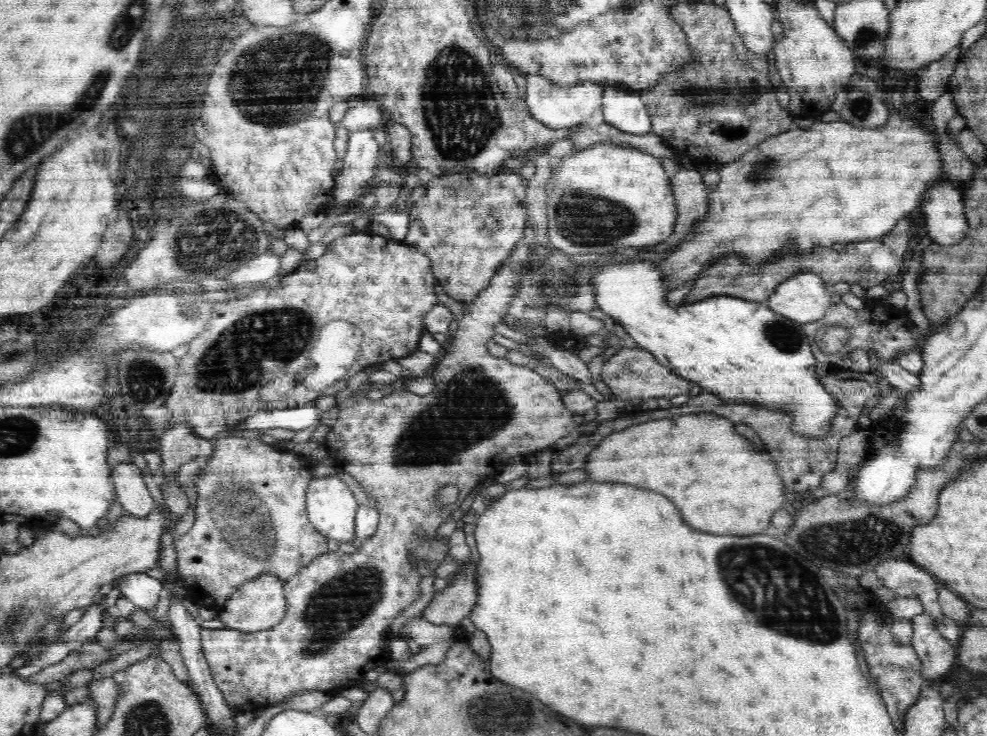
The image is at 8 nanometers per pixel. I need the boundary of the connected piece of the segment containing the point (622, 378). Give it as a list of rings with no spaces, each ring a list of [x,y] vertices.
[[[622,347],[618,350],[614,356],[604,363],[601,379],[610,388],[615,397],[621,398],[633,406],[639,402],[650,400],[650,398],[670,399],[679,394],[696,391],[692,382],[678,376],[671,368],[660,364],[653,353],[640,347]]]

